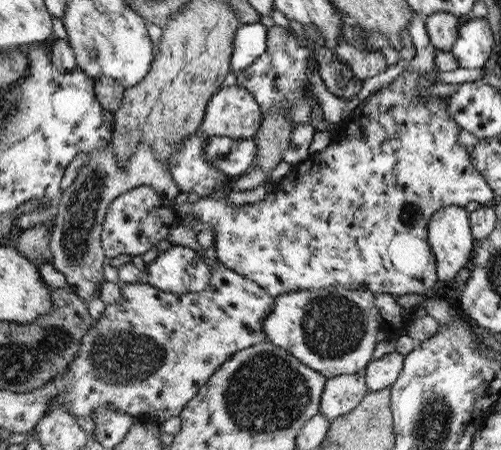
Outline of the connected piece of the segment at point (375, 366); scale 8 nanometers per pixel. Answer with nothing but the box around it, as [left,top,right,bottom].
[364,351,405,392]

